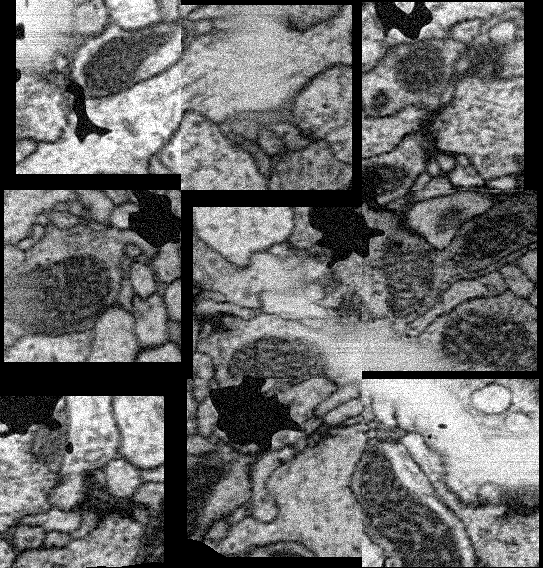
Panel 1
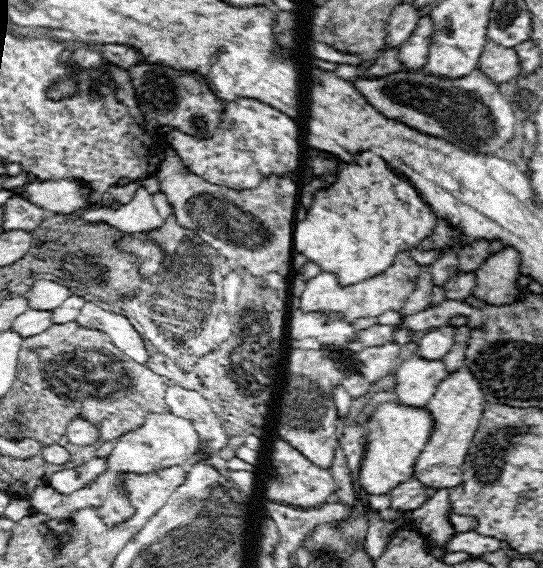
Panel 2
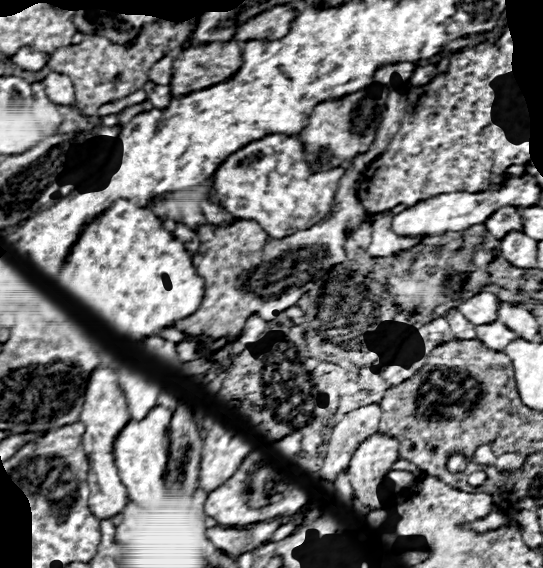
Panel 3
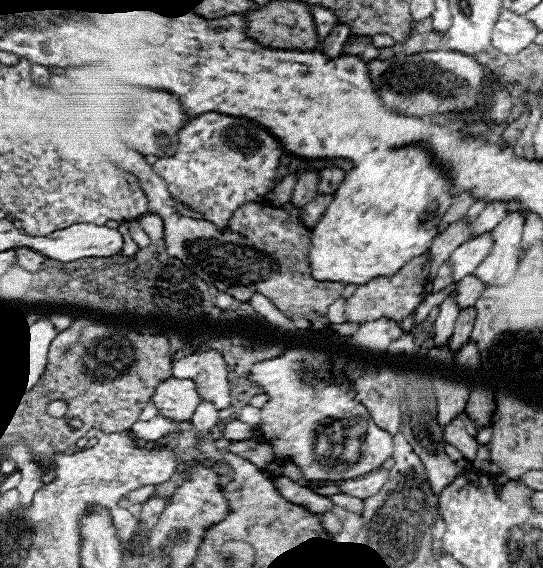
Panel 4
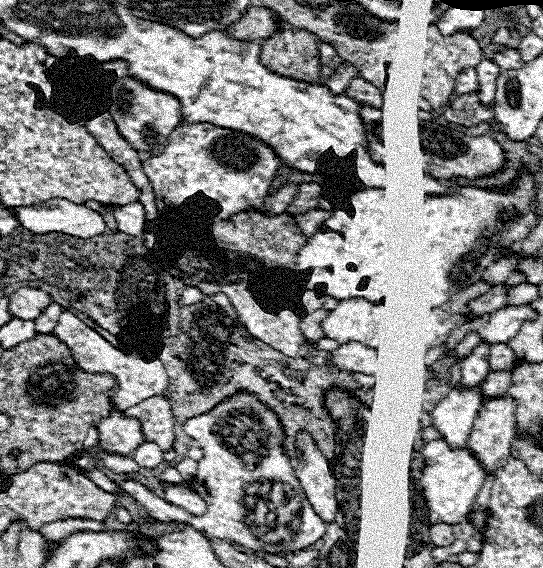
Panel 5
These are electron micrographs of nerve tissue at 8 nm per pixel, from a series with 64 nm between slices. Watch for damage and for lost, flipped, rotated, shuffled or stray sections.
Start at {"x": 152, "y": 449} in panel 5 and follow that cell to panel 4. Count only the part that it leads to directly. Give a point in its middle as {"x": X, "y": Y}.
{"x": 206, "y": 417}

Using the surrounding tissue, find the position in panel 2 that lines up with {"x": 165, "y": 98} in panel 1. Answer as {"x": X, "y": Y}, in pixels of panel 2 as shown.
{"x": 422, "y": 161}

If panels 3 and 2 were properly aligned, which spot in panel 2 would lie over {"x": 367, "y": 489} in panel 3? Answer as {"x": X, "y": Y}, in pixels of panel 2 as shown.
{"x": 178, "y": 447}

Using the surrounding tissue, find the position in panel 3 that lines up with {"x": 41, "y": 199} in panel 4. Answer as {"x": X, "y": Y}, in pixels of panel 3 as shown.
{"x": 468, "y": 161}

